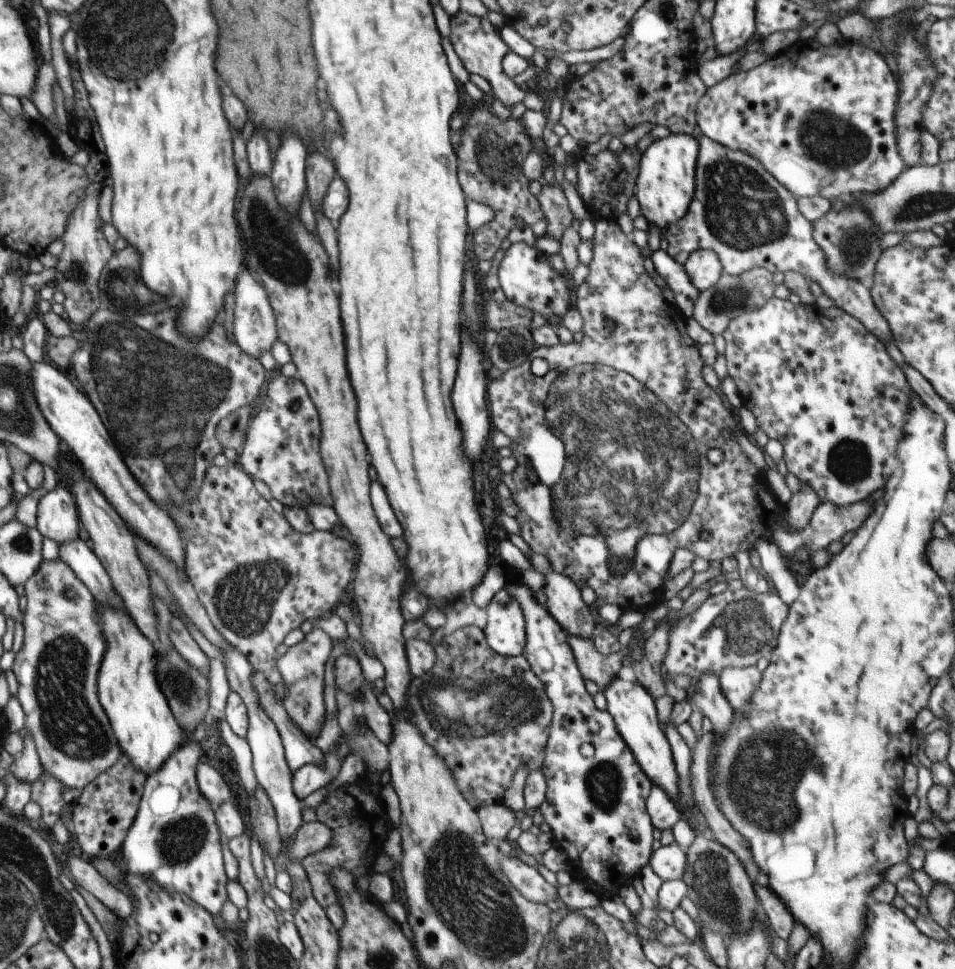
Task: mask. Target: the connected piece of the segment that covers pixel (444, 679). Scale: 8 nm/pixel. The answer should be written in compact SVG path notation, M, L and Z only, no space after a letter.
M470 625L459 628L452 634L444 635L440 642L435 646L436 664L430 671L430 674L424 676L424 682L422 676L417 676L418 680L414 680L414 684L410 683L410 696L406 695L406 710L407 715L410 715L410 720L416 724L420 732L423 734L423 739L431 747L435 748L435 751L446 761L447 767L453 772L455 776L459 791L462 796L475 808L479 809L485 806L501 804L504 800L504 792L512 785L512 778L514 772L520 766L520 764L526 764L530 771L540 769L543 765L545 757L545 748L549 737L549 724L553 717L553 706L550 699L544 692L544 685L540 682L540 679L532 672L528 660L524 658L524 655L518 655L515 657L505 657L497 652L494 652L492 648L488 646L483 629L480 627Z

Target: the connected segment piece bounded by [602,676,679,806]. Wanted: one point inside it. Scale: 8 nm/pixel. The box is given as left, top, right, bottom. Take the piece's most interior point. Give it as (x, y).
(632, 707)

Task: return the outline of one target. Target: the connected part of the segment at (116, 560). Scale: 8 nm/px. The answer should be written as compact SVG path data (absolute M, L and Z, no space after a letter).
M66 455L70 460L73 474L72 484L68 487L75 496L75 501L79 510L79 522L82 528L85 528L90 535L90 539L94 542L94 552L105 565L106 572L112 578L113 587L123 600L124 608L133 620L137 623L137 627L151 641L158 642L158 616L154 609L154 602L151 595L152 579L146 568L145 563L141 560L140 554L137 552L138 544L137 536L133 532L125 520L116 512L116 509L109 503L108 498L100 491L100 489L92 482L82 478L80 470L75 466L79 465L75 459Z

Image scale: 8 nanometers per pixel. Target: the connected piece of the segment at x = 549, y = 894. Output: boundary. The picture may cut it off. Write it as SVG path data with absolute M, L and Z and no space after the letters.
M502 855L501 869L526 900L545 905L552 900L559 902L557 888L548 883L538 873L538 870L524 863L518 857Z

